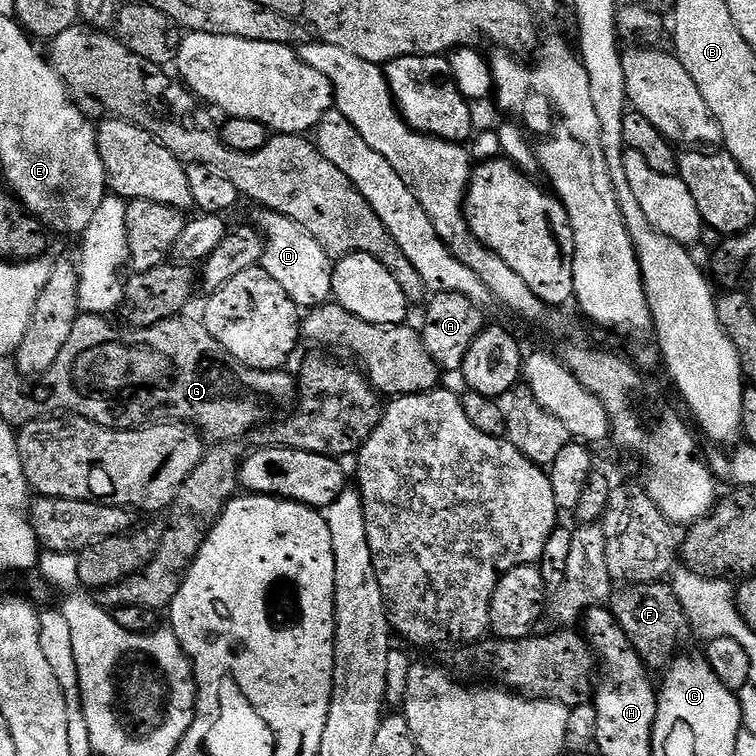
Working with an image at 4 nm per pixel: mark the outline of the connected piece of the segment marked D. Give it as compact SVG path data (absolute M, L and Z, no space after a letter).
M267 210L257 211L255 227L264 235L264 258L262 266L282 290L295 302L301 310L319 308L333 299L332 270L334 261L332 257L318 246L318 242L298 222L286 218L277 212Z

